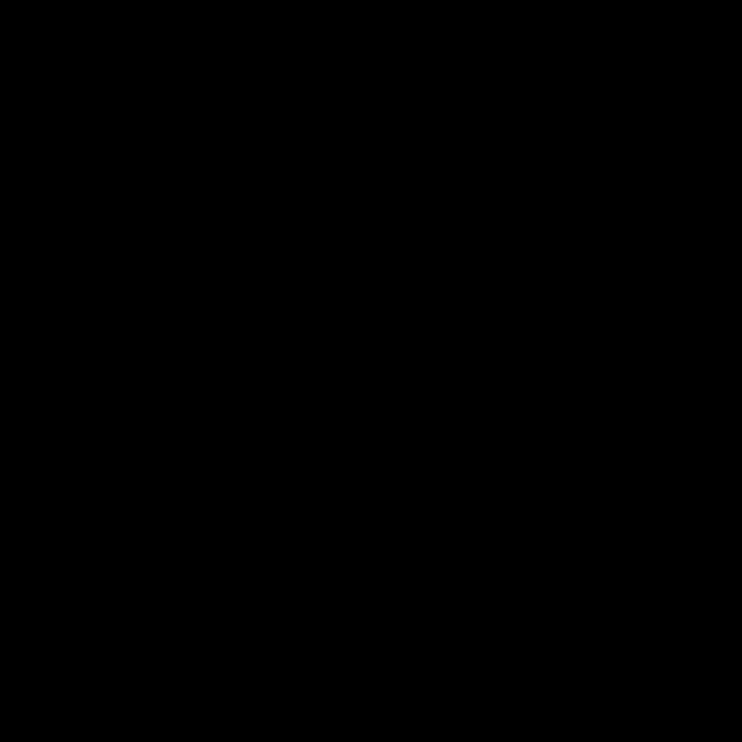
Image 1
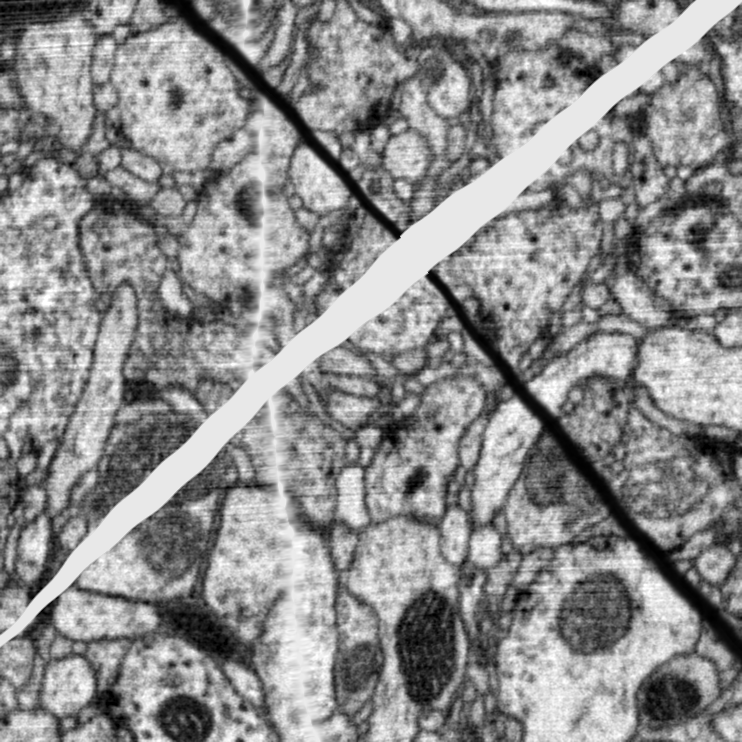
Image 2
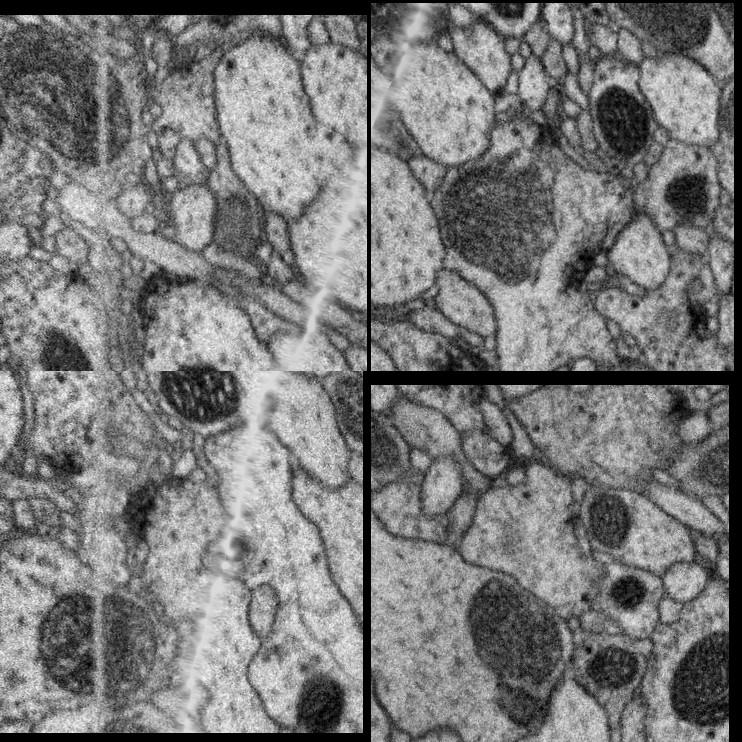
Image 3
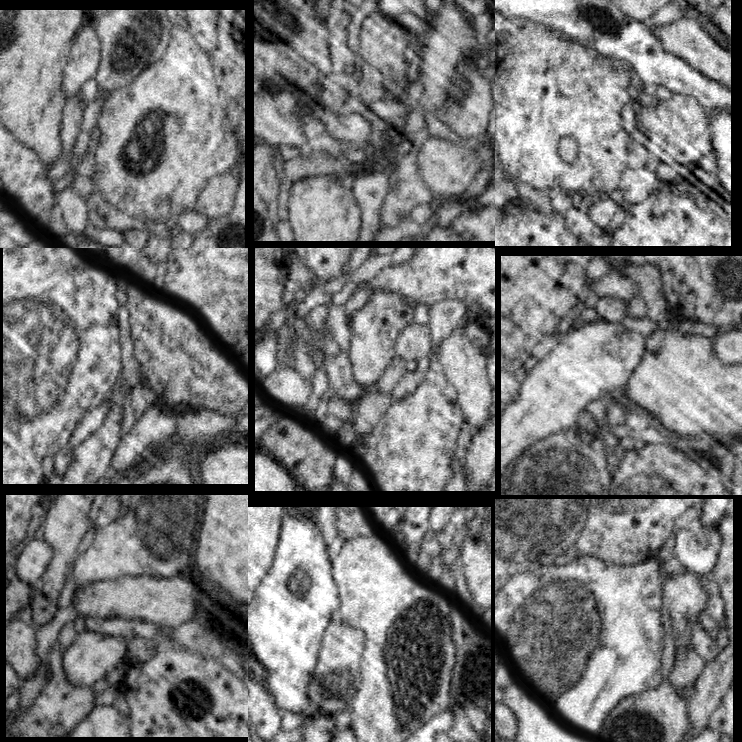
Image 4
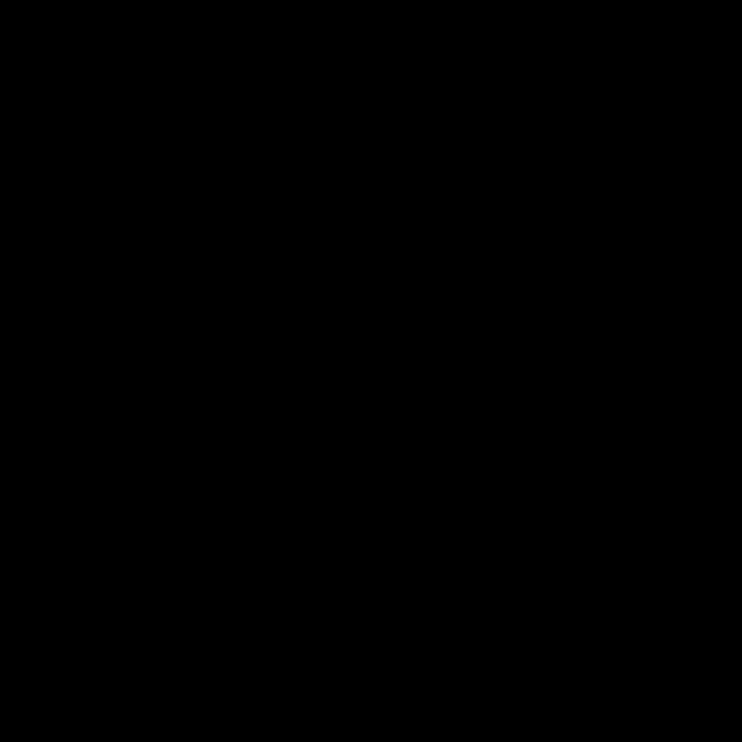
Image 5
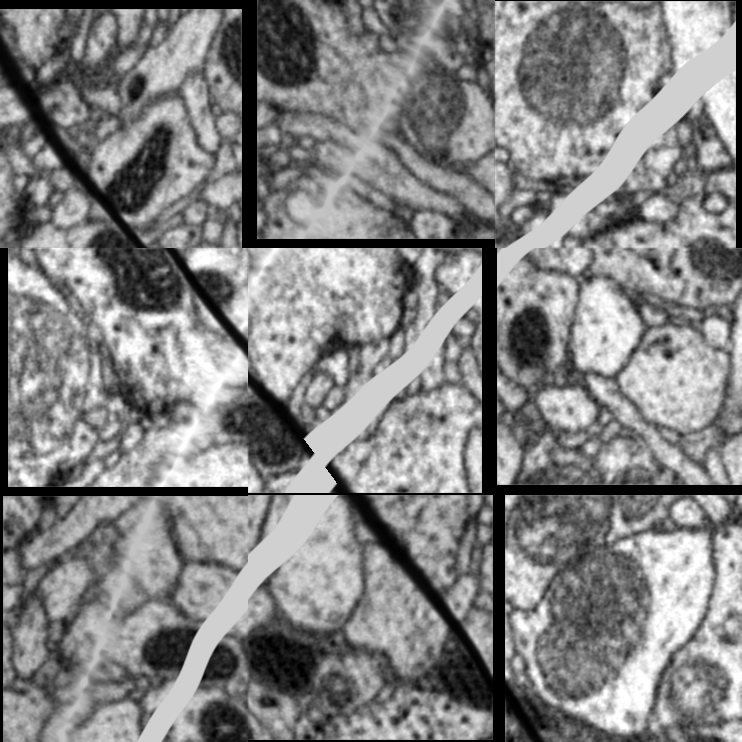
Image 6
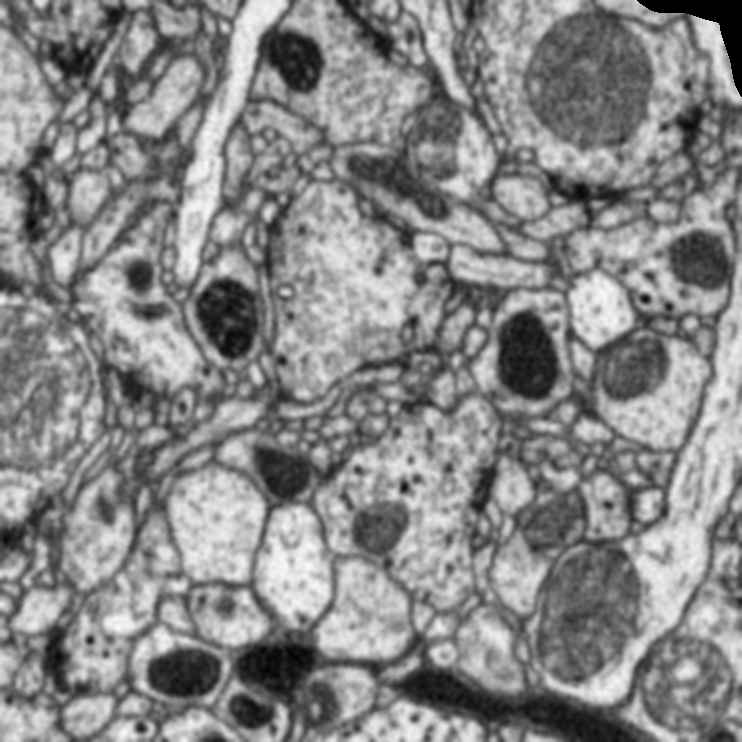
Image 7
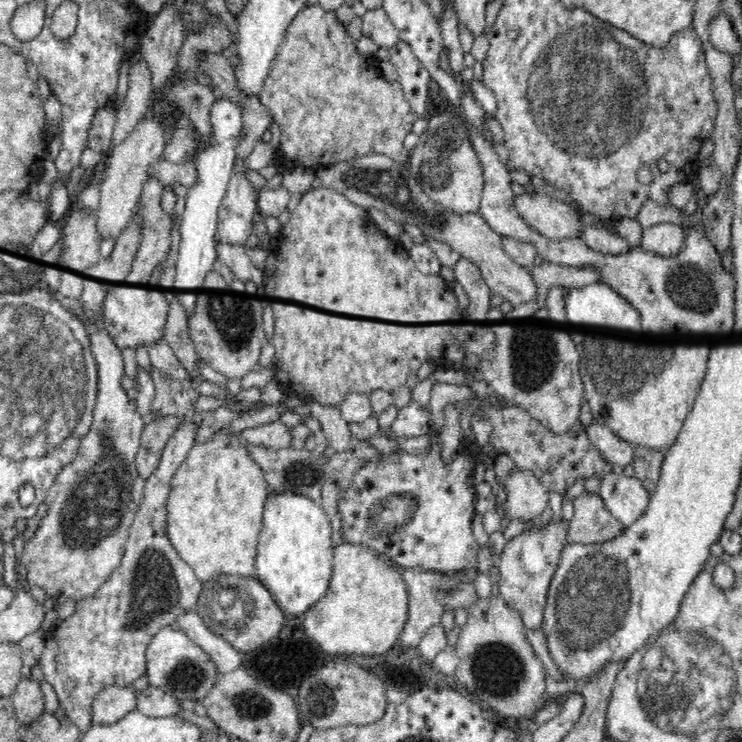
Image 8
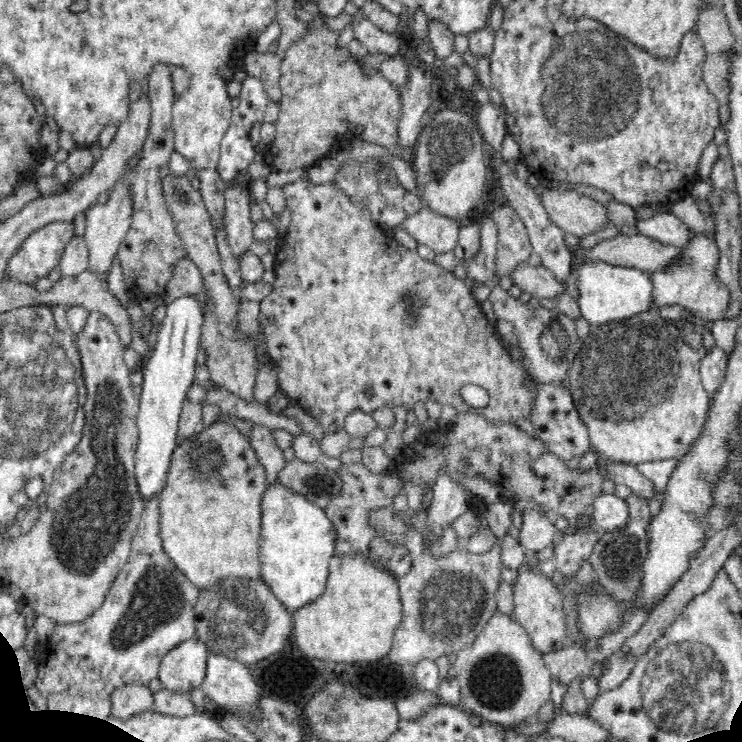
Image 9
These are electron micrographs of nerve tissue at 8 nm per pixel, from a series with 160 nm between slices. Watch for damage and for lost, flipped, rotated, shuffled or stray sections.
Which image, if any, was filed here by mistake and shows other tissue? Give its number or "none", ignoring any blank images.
3

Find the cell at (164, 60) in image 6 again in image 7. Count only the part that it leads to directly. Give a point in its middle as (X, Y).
(173, 94)

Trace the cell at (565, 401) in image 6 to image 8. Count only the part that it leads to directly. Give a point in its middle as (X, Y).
(618, 451)

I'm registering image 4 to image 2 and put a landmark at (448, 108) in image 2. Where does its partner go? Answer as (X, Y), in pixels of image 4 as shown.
(473, 112)

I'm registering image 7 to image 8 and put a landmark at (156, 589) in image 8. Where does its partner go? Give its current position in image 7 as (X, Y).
(155, 594)

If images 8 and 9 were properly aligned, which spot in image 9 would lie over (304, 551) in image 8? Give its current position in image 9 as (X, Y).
(303, 558)

